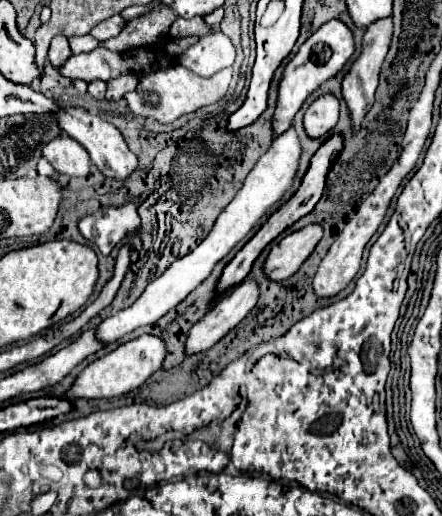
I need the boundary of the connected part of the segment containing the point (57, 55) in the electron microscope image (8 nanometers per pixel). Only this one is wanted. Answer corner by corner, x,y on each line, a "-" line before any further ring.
57,35
57,37
51,41
49,63
51,63
53,67
61,67
69,57
71,57
71,47
69,47
69,43
67,43
67,37

